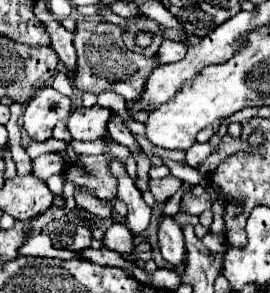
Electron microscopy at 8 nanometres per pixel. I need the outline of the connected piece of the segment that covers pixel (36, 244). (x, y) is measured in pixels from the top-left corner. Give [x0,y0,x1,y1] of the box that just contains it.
[19,234,79,260]

